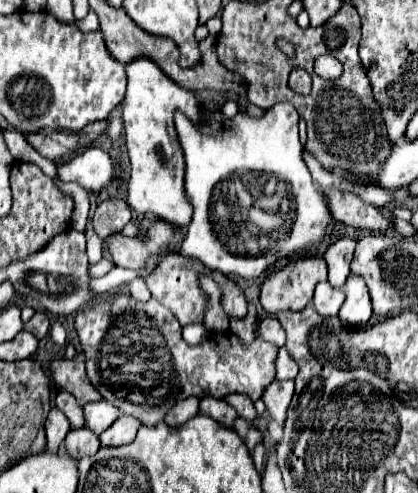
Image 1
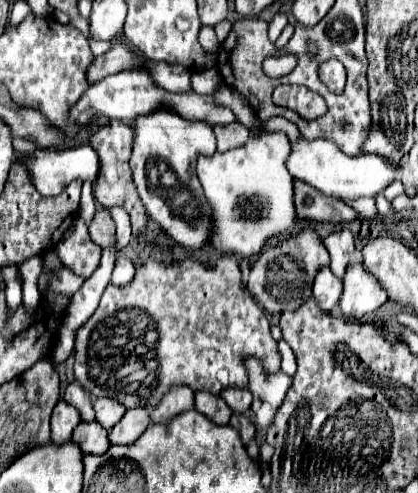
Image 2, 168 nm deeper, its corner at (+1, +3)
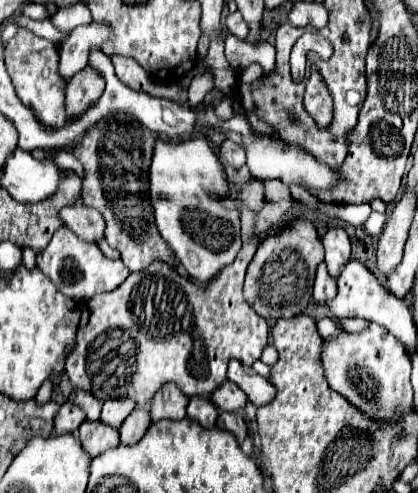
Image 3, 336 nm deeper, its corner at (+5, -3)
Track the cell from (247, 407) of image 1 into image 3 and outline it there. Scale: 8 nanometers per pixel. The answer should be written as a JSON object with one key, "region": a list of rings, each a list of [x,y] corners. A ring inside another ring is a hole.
{"region":[[[226,381],[222,383],[222,387],[214,389],[210,393],[210,401],[220,409],[220,411],[230,411],[230,413],[238,413],[244,409],[246,405],[246,393],[240,391],[234,383]]]}

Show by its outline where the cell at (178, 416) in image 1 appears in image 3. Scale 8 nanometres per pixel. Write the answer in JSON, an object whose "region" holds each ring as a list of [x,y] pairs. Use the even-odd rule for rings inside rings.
{"region":[[[176,383],[162,385],[152,399],[152,421],[160,419],[184,419],[188,397],[176,387]]]}

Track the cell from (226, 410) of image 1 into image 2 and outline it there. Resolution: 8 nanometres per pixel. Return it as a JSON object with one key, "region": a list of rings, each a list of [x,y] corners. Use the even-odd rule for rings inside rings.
{"region":[[[206,391],[196,393],[196,411],[206,415],[216,425],[228,425],[230,417],[232,417],[232,411],[226,405],[226,401],[222,401],[222,397],[206,393]]]}

